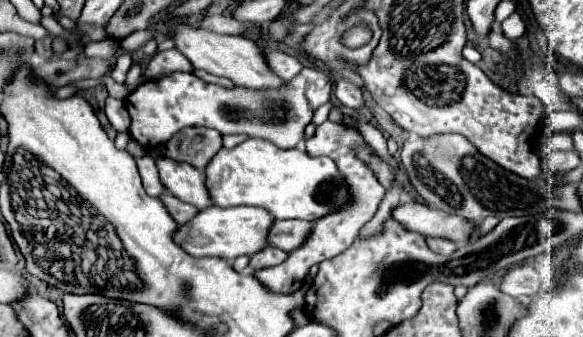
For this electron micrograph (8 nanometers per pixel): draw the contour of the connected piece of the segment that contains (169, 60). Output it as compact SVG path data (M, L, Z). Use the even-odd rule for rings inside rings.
M171 48L171 50L165 50L165 52L157 52L149 64L145 66L143 70L143 76L147 80L151 78L161 78L161 76L167 76L175 70L183 70L183 72L191 72L191 62L177 50L177 48Z

